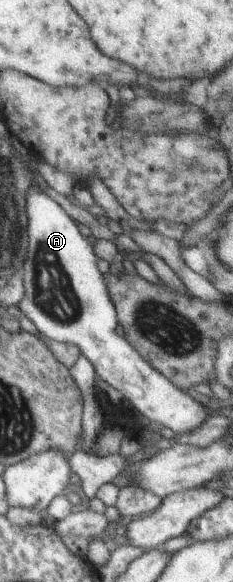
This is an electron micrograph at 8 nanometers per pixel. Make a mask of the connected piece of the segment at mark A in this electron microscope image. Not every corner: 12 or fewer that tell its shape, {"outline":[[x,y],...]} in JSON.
{"outline":[[39,187],[18,305],[167,432],[213,411],[124,335],[91,243]]}

